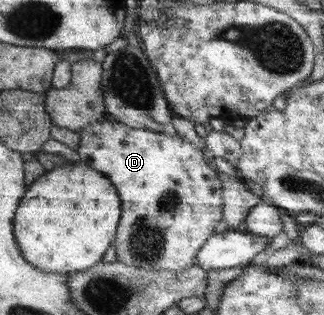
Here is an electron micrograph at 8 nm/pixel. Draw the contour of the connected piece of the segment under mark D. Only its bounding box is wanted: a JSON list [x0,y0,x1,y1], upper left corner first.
[77,119,225,270]

